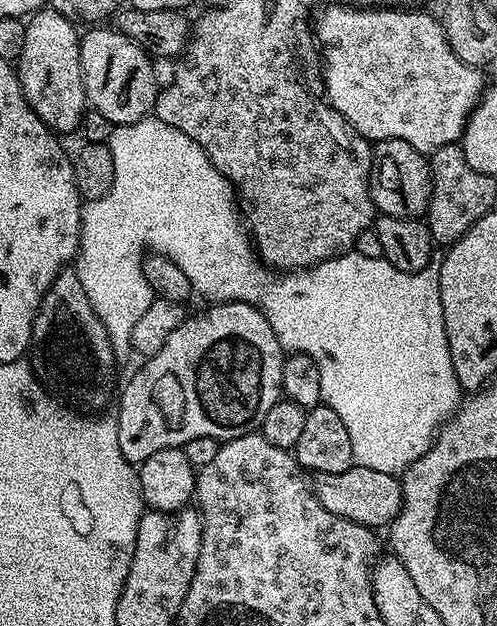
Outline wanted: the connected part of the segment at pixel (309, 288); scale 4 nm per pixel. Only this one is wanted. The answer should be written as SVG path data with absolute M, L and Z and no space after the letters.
M146 117L114 126L108 145L111 157L115 157L115 185L111 185L107 197L90 199L82 206L81 246L75 256L75 270L83 281L83 293L105 322L114 348L129 343L135 321L153 304L155 296L147 285L143 262L145 246L149 246L150 252L166 255L187 273L187 281L198 296L210 299L213 305L246 303L257 307L275 329L282 351L306 355L319 365L321 403L335 409L339 421L347 425L356 466L400 476L427 453L437 432L452 419L463 399L447 345L439 297L440 262L430 263L419 273L403 273L386 259L363 257L354 249L314 267L278 273L261 262L243 226L233 184L215 169L204 149L187 133L179 133L156 117Z

